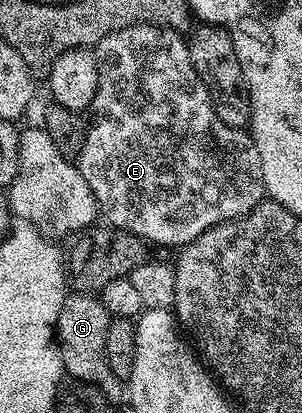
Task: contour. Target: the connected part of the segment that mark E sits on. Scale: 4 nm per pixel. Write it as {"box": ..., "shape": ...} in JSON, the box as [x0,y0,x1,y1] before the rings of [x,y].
{"box":[76,23,266,249],"shape":[[[137,23],[128,29],[108,33],[108,37],[104,37],[104,41],[98,43],[94,56],[98,66],[98,88],[96,89],[96,97],[88,108],[84,149],[78,154],[76,166],[84,177],[84,181],[88,181],[88,189],[92,189],[98,202],[99,212],[104,216],[104,219],[106,215],[105,222],[109,226],[120,231],[131,231],[150,245],[159,243],[162,247],[181,249],[196,237],[200,237],[200,233],[204,233],[221,223],[227,223],[230,219],[238,219],[241,215],[246,215],[255,205],[263,202],[266,186],[262,176],[260,153],[256,153],[254,138],[243,128],[224,125],[224,121],[220,121],[220,117],[216,117],[214,102],[210,100],[210,94],[204,81],[200,81],[200,77],[192,65],[187,40],[179,32],[174,31],[171,27]]]}

